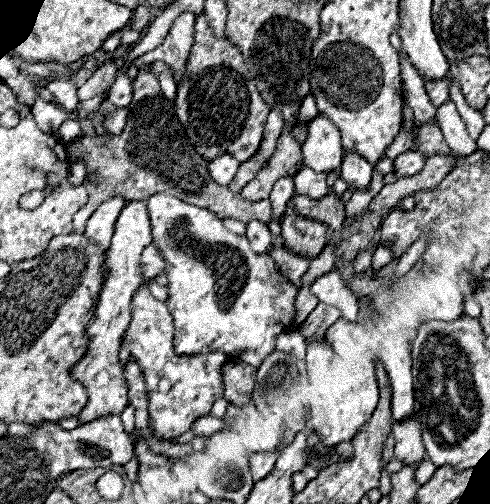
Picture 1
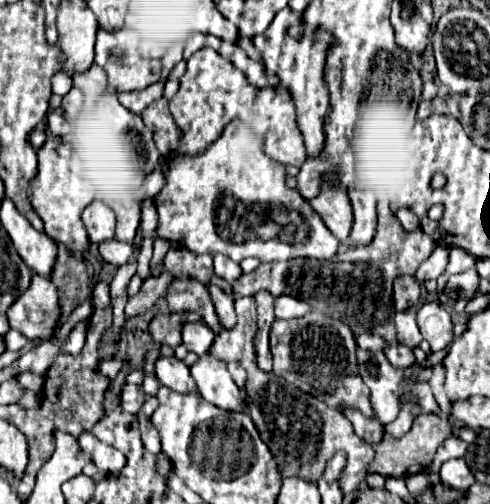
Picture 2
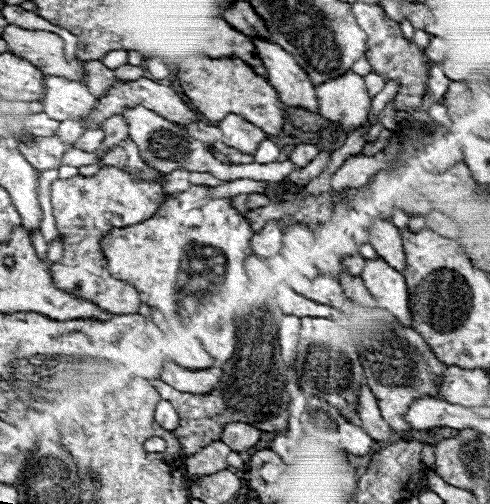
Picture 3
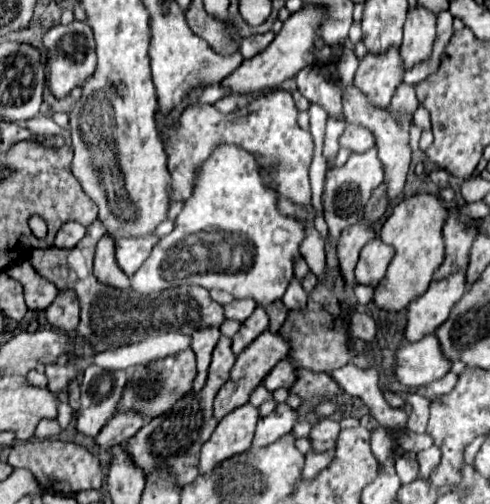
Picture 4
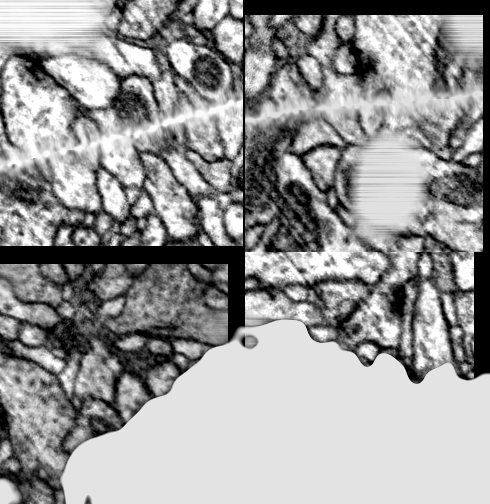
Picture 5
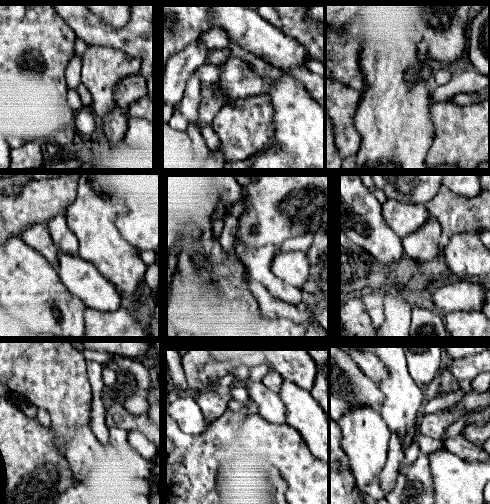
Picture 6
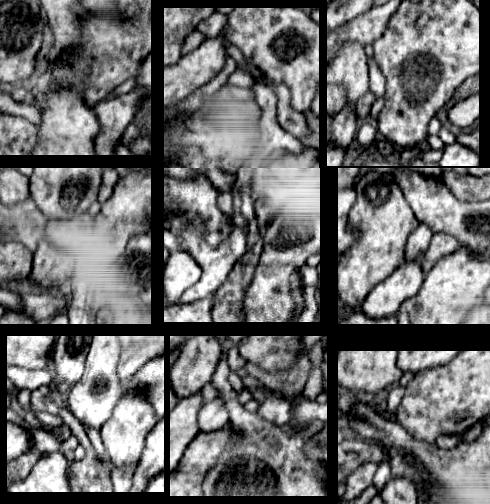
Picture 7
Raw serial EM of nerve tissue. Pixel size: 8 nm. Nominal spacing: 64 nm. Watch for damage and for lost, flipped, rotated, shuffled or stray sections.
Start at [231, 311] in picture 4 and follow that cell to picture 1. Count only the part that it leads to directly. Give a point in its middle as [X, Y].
[259, 233]

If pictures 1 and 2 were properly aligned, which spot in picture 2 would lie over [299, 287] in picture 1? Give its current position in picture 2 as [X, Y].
[160, 241]

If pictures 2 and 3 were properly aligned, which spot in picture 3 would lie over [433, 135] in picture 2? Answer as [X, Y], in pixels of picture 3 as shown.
[82, 418]

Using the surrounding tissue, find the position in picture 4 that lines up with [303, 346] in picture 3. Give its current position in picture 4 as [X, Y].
[166, 357]

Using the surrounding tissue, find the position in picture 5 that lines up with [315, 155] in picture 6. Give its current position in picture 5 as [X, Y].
[349, 248]

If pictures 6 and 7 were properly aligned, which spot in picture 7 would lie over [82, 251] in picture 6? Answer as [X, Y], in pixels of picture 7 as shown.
[400, 254]

